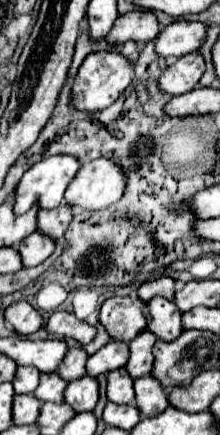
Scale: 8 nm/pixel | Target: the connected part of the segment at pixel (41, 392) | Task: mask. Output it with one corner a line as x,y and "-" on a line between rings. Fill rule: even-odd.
50,372
50,374
42,374
40,376
40,384
38,384
34,394
42,402
62,404
64,402
64,388
66,386
68,386
66,380
62,380
56,372

